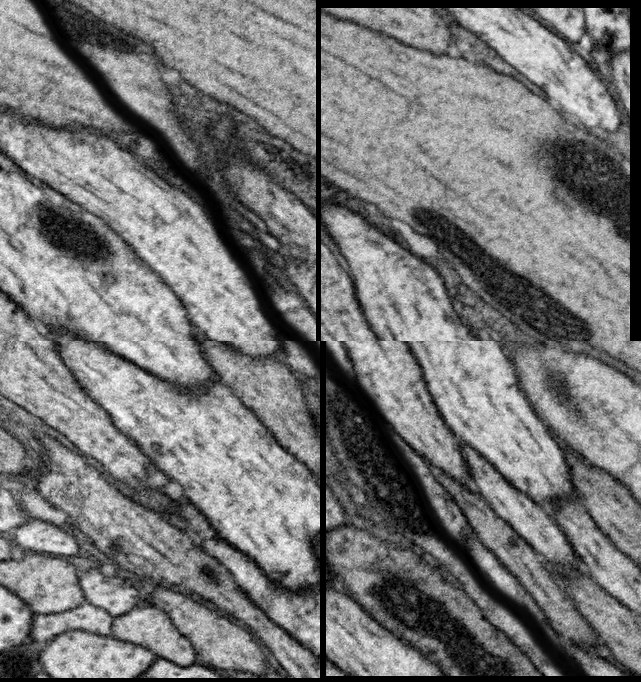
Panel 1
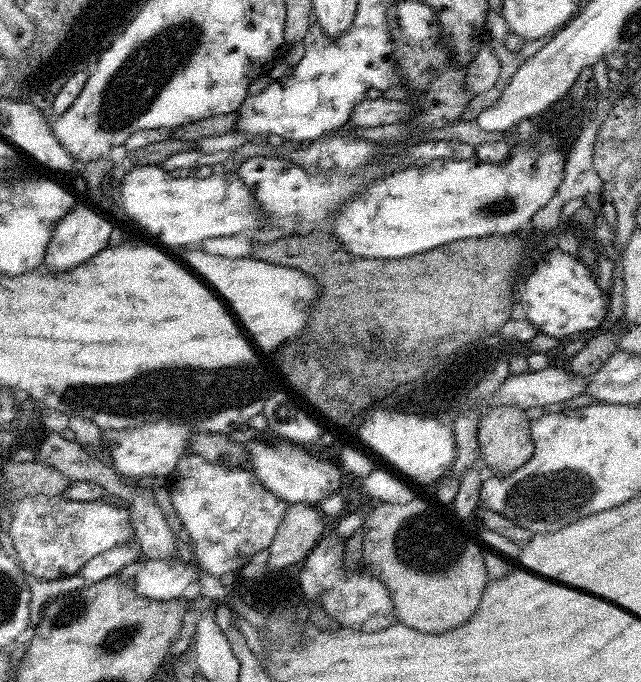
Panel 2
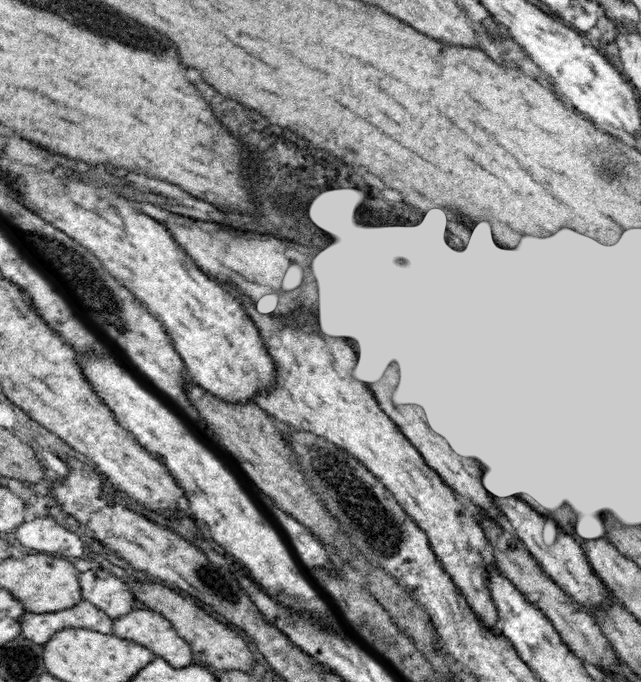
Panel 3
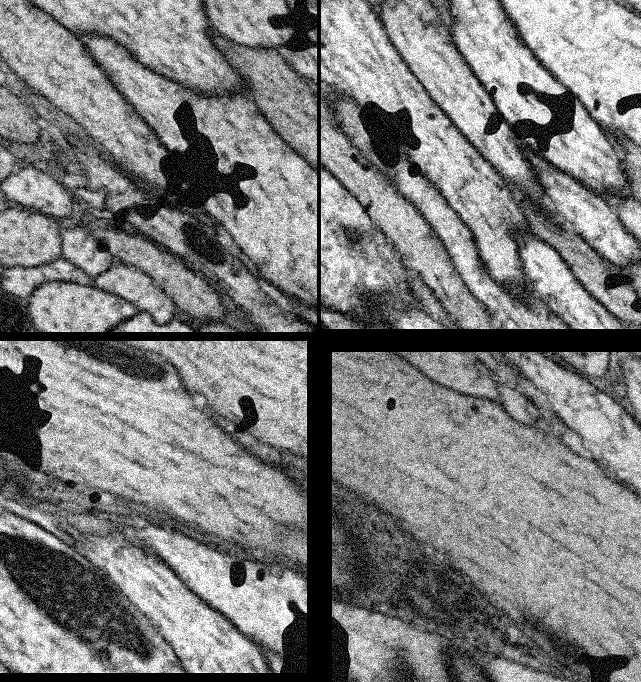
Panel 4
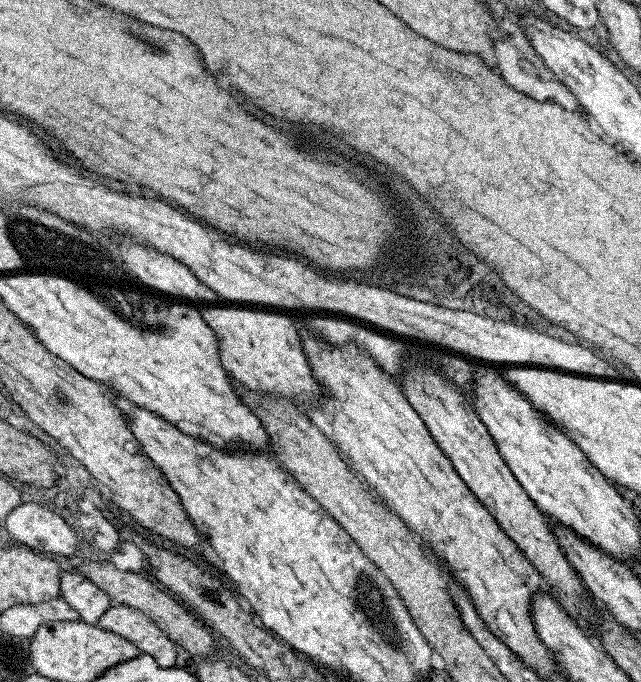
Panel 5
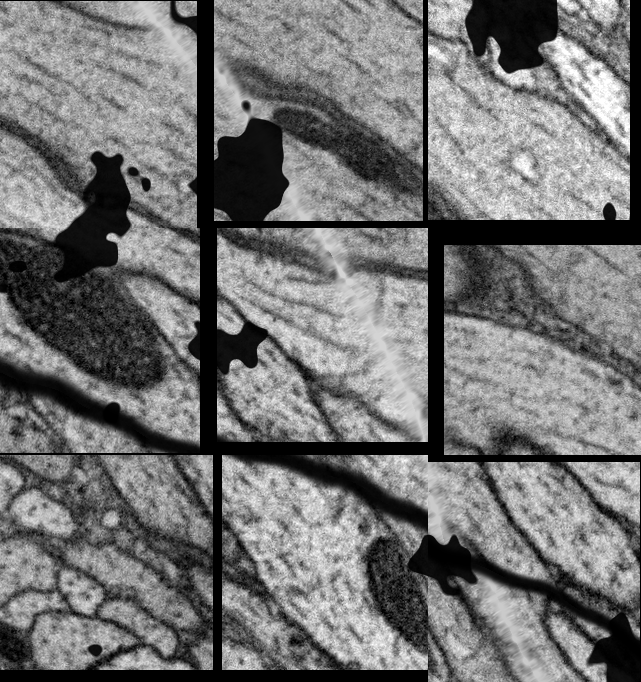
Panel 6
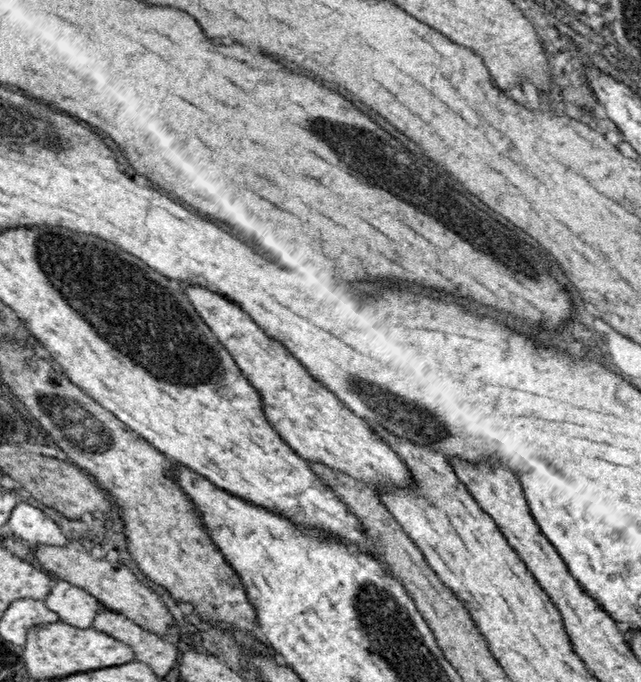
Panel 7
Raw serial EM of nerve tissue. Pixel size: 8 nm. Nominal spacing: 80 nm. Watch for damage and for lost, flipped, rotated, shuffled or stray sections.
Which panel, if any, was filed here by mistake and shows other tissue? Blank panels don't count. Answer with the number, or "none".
2

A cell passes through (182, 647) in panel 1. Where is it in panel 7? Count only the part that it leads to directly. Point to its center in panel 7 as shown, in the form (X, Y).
(160, 655)

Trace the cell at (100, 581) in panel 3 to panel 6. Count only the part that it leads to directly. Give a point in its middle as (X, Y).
(86, 596)

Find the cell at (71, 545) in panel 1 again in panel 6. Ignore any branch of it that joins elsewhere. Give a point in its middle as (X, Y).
(30, 510)

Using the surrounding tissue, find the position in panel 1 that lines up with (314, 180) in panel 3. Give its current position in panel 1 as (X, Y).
(302, 185)

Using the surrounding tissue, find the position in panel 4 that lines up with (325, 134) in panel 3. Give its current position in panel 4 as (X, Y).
(343, 479)

